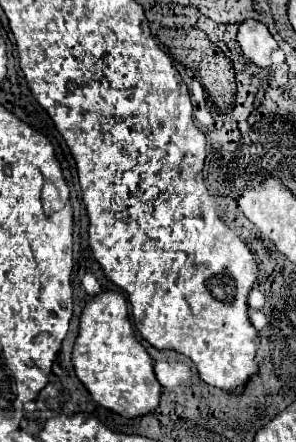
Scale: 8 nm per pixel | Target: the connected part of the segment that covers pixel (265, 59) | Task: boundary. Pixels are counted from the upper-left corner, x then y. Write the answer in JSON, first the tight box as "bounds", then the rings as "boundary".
{"bounds":[238,19,278,67],"boundary":[[[246,19],[238,25],[238,43],[242,53],[256,63],[258,67],[270,67],[272,65],[272,51],[278,49],[276,39],[270,35],[268,27],[260,21]]]}

